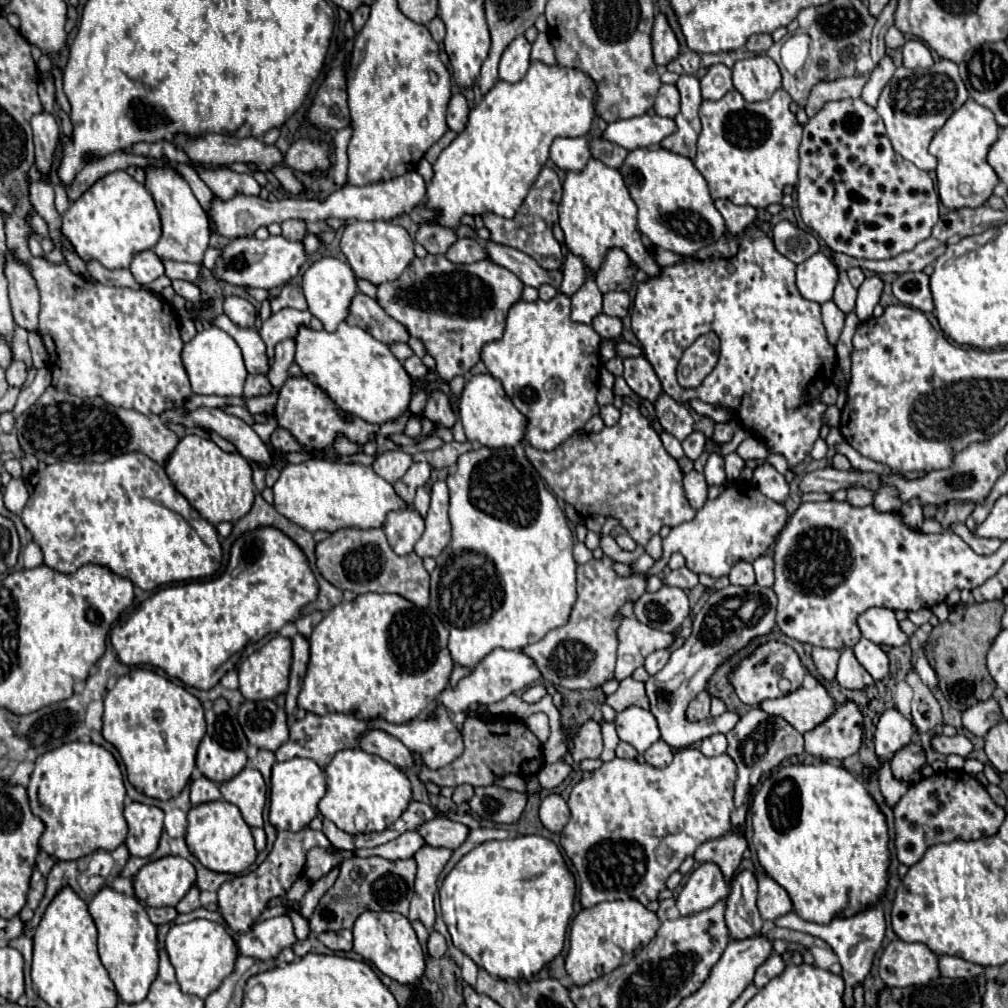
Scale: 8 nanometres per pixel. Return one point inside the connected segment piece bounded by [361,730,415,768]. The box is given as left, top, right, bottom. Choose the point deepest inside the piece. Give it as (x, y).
(378, 742)

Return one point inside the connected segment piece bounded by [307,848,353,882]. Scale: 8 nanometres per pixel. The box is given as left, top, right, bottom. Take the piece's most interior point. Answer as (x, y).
(319, 861)

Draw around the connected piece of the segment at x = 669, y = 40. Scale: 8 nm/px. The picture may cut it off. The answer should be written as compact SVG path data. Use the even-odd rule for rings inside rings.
M663 12L655 16L651 38L653 38L653 56L659 66L667 66L671 60L675 60L675 56L679 54L679 42Z

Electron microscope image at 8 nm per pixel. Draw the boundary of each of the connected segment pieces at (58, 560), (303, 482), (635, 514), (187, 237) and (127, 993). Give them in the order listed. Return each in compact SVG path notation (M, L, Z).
M129 452L129 454L115 456L115 458L111 458L111 460L103 462L103 464L97 464L97 462L81 462L81 464L75 464L75 462L55 462L51 466L47 466L45 470L37 472L33 478L29 478L29 490L31 490L31 496L27 500L27 506L25 506L23 514L21 514L21 520L23 520L25 528L31 532L33 542L39 544L39 548L43 552L45 566L49 566L49 568L53 568L53 570L57 570L61 574L71 574L71 572L79 570L81 566L85 566L85 564L97 564L97 566L109 568L117 576L129 578L135 586L139 586L143 590L155 590L155 588L159 588L163 584L171 584L171 582L185 582L185 580L209 578L221 566L221 544L219 544L215 526L211 522L203 520L199 516L199 512L175 490L175 486L167 478L163 466L157 464L155 460L147 458L145 454Z
M307 460L299 464L287 464L277 482L273 484L273 506L287 520L297 526L315 532L335 532L339 528L381 528L387 512L405 508L405 502L395 494L393 486L377 476L371 466Z
M625 404L621 408L621 418L613 428L603 428L599 434L577 430L571 438L567 438L559 448L551 452L537 450L525 442L525 454L557 498L571 504L583 518L601 514L605 518L619 520L619 524L639 546L645 546L651 536L661 530L661 526L679 526L695 518L695 510L691 508L683 492L683 472L677 460L667 454L659 434L649 426L649 420L633 406Z
M149 164L145 166L145 186L151 192L163 222L163 234L155 246L155 254L159 258L169 258L175 262L201 262L203 252L209 246L211 230L207 224L207 214L193 196L189 184L173 168Z
M101 888L89 902L89 912L99 930L99 956L115 984L117 996L125 1004L141 1002L151 982L157 976L159 950L157 950L157 928L151 924L145 906L127 894L115 892L113 888Z

